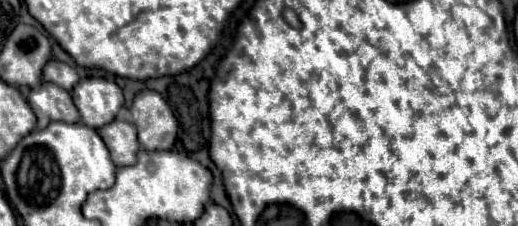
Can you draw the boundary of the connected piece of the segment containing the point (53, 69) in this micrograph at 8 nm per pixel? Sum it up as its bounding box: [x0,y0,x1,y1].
[42,60,80,90]

